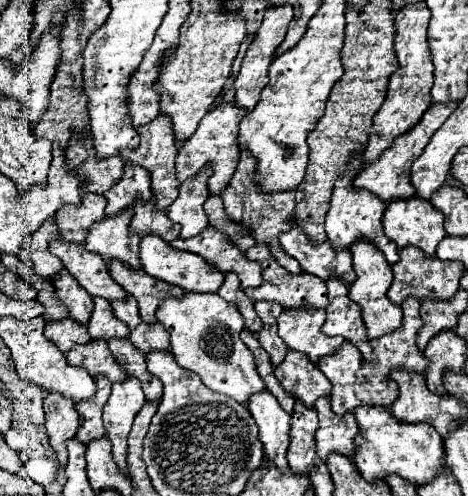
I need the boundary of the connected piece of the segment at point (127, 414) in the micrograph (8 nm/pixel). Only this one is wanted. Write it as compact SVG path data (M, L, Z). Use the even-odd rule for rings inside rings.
M127 378L121 384L113 384L113 392L111 392L109 402L107 402L105 410L103 410L103 424L105 424L105 430L107 430L107 438L113 444L113 460L117 464L117 468L121 470L121 474L125 474L125 476L129 476L127 462L125 462L127 460L127 436L131 432L131 424L133 424L137 412L143 408L145 402L147 400L143 396L143 390L141 390L139 380L137 378Z

